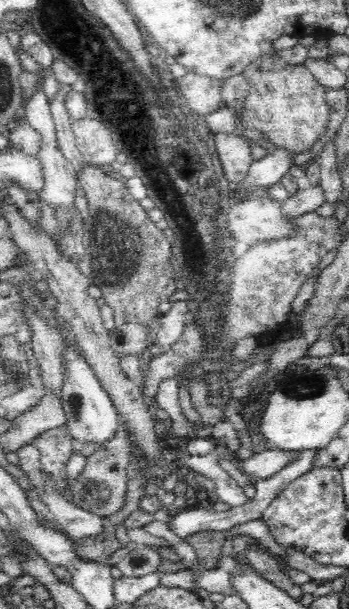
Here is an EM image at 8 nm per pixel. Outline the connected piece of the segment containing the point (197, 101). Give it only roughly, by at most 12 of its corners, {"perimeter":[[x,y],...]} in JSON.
{"perimeter":[[187,72],[177,80],[195,118],[223,105],[223,83]]}

